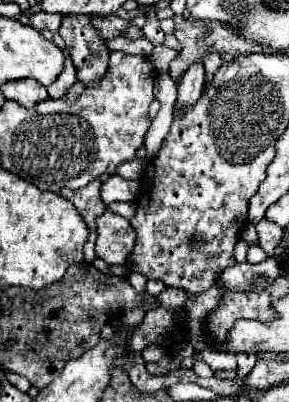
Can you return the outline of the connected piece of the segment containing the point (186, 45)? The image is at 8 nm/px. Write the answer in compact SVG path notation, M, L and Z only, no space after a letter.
M184 21L184 23L178 23L174 27L174 37L178 39L182 51L178 51L176 59L172 59L172 63L170 63L170 77L180 77L186 71L186 67L190 67L190 63L202 61L206 57L208 49L218 51L222 55L222 59L226 59L226 61L230 61L230 59L234 59L242 53L254 53L254 51L272 53L272 51L266 51L266 47L254 47L252 43L246 43L246 39L242 39L240 35L234 35L234 31L230 31L230 27L226 27L226 23L214 23L214 21L198 21L198 23Z

